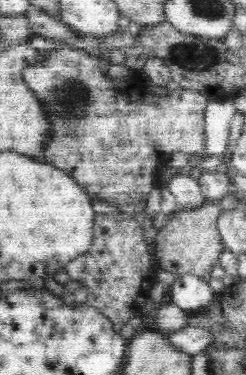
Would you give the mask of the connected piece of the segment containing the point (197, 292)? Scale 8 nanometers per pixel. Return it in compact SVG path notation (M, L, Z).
M195 273L177 276L170 287L170 293L171 301L187 313L199 311L205 305L214 302L218 296L208 282L204 281L202 275Z

